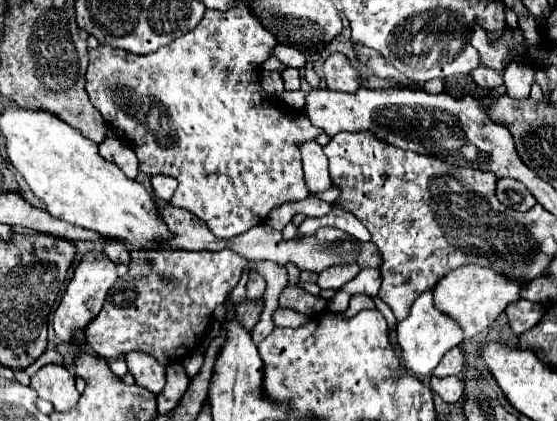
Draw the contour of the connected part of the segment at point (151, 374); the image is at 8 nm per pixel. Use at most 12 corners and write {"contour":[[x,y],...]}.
{"contour":[[142,352],[126,354],[136,384],[158,394],[164,366]]}

